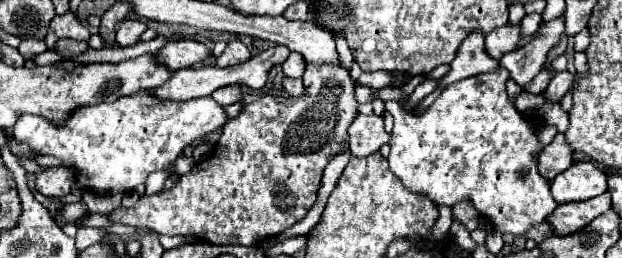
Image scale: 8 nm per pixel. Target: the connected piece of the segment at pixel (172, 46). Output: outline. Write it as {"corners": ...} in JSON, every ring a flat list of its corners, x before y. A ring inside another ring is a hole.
{"corners":[[177,40,177,42,167,42,161,50,155,52,155,60,169,68,171,72,189,68,209,56,209,50,205,44,195,42,195,40]]}

